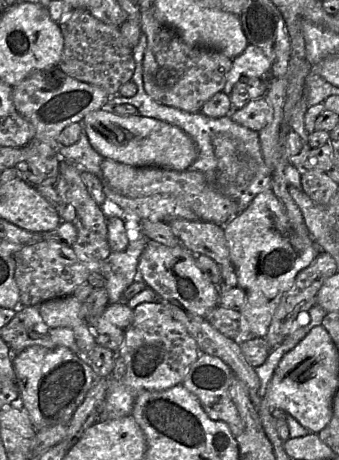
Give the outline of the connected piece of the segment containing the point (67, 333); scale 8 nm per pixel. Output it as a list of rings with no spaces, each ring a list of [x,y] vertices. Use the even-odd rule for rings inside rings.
[[[45,322],[34,324],[31,332],[34,344],[30,346],[41,346],[47,349],[54,349],[59,346],[64,346],[73,351],[83,362],[91,367],[90,353],[80,352],[75,341],[74,332],[72,329],[51,328],[47,327]],[[43,333],[43,335],[38,336]]]

